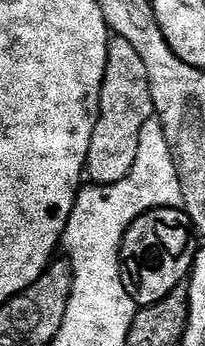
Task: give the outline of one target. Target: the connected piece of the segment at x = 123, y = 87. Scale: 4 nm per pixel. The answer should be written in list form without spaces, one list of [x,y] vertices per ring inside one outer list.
[[[113,37],[106,52],[106,72],[102,80],[94,136],[90,136],[87,181],[98,186],[109,186],[125,178],[130,168],[134,168],[134,160],[138,160],[138,136],[142,132],[142,124],[153,117],[150,80],[142,56],[138,56],[128,41]]]

